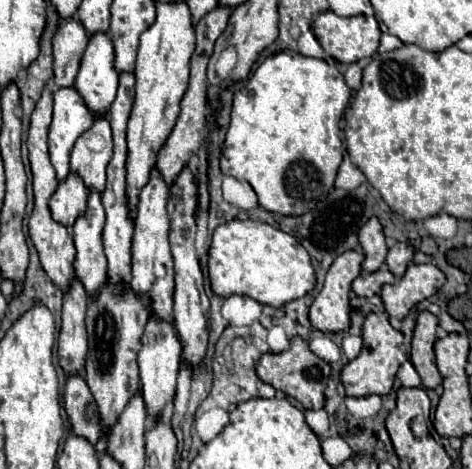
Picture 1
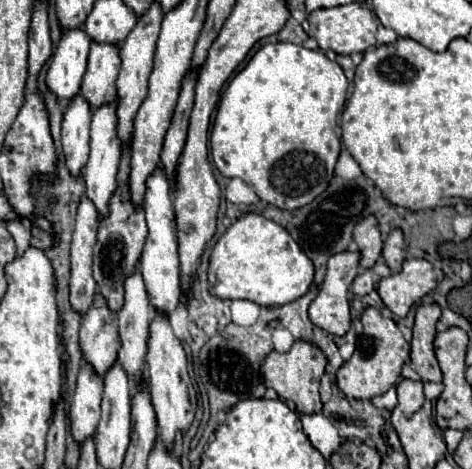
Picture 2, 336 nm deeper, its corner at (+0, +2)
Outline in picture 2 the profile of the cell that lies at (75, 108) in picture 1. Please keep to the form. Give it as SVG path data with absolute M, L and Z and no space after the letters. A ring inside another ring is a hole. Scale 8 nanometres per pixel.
M82 28L66 30L52 54L46 86L58 100L72 100L80 92L82 76L86 72L90 52L90 38Z

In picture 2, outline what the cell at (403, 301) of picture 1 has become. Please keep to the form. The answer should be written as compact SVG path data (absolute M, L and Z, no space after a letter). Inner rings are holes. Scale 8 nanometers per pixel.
M410 258L402 270L378 282L378 294L392 314L404 318L412 304L430 294L438 286L434 266L422 258Z

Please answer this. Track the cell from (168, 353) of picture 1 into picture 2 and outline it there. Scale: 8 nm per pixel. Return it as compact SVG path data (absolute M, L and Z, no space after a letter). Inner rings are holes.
M158 168L146 182L146 198L144 198L144 212L146 212L146 222L148 222L148 238L146 246L140 258L140 274L146 284L148 300L150 306L164 316L170 316L182 298L182 288L180 288L180 262L178 262L178 244L176 244L176 232L174 232L174 206L170 198L170 186L168 180Z

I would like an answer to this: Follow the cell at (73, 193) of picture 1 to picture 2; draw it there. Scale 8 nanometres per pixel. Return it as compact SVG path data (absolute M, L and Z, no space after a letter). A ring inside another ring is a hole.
M78 94L64 112L62 120L62 150L66 158L66 168L72 176L80 176L88 160L88 140L90 140L90 120L92 110Z

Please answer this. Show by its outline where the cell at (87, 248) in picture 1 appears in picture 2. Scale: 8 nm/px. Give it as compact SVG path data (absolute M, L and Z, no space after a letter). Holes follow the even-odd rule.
M116 102L98 108L92 114L92 130L90 130L90 160L84 166L84 182L86 182L86 198L94 202L98 210L98 218L104 220L108 216L108 202L114 196L118 186L118 164L122 156L122 146L116 134Z

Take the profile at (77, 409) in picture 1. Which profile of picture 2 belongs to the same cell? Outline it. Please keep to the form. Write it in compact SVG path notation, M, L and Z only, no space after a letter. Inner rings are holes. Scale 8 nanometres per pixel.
M94 296L92 308L84 314L80 326L80 350L84 360L98 376L104 376L116 362L118 332L114 326L114 312L102 304L102 296Z

